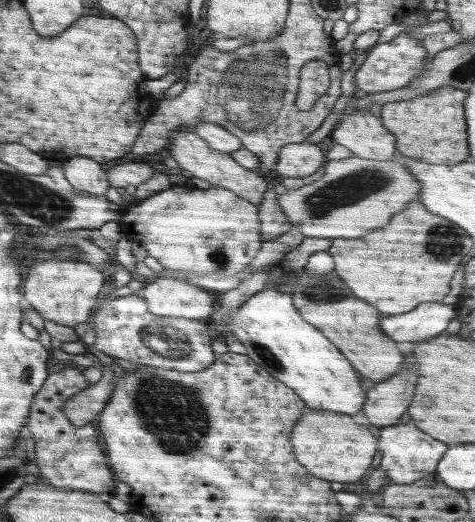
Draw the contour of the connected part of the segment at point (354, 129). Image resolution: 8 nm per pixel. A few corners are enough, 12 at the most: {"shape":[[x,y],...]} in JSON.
{"shape":[[369,110],[330,135],[362,159],[394,161],[396,137]]}

